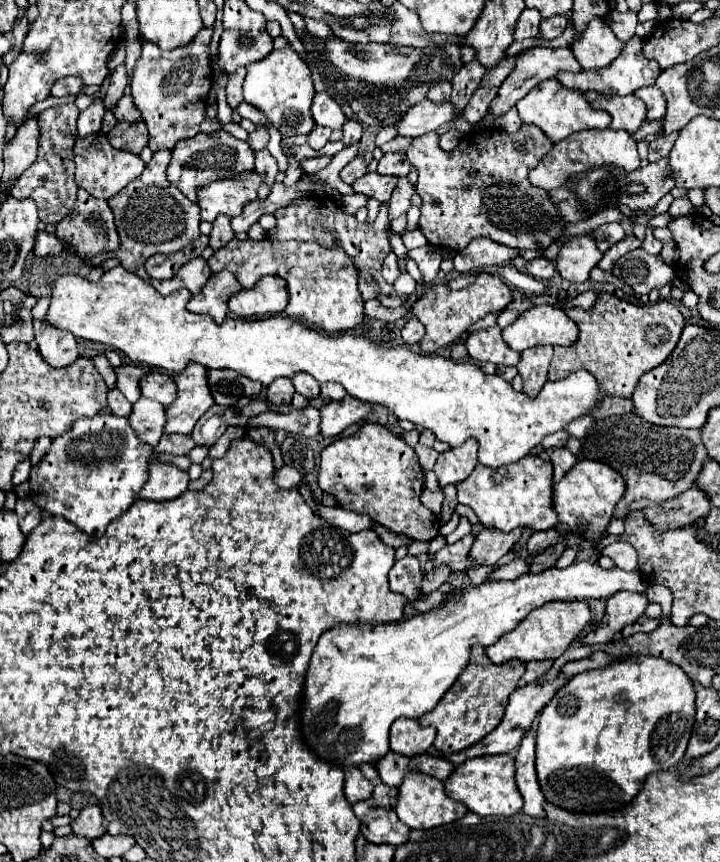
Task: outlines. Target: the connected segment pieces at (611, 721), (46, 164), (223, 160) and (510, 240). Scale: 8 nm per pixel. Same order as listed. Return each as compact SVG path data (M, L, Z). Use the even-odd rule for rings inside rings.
M629 657L575 675L539 713L535 769L545 801L573 813L611 813L623 809L641 791L649 773L667 771L683 759L693 721L693 683L683 669L669 661L659 661L657 657Z
M75 103L49 108L39 115L41 139L37 161L11 187L11 195L15 199L35 199L39 207L39 219L43 223L59 223L75 205L75 195L79 189L73 161L73 145L77 141L77 115L79 109Z
M225 131L217 133L197 133L197 137L183 139L175 145L171 163L167 167L167 179L171 185L175 185L187 199L197 203L197 191L213 181L231 179L245 171L253 171L255 163L255 151L247 145L247 141L239 141L231 137Z
M523 125L519 133L507 135L489 131L473 131L467 133L453 151L441 151L437 145L437 133L425 133L413 139L411 147L407 149L407 159L411 165L417 167L417 193L421 197L421 217L419 229L427 237L429 245L445 251L461 251L465 249L475 237L489 237L501 245L513 249L541 249L545 251L553 241L561 241L567 221L559 215L557 205L549 199L547 191L535 189L527 175L533 167L537 167L539 159L543 159L551 151L553 143L547 141L541 129L531 129Z

